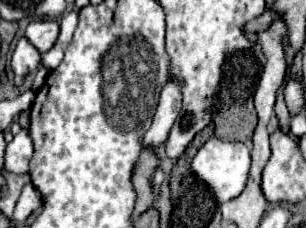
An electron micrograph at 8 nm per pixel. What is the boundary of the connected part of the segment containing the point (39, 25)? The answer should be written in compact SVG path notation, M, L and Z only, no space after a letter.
M37 20L31 22L25 30L25 38L39 50L47 52L59 36L59 24L55 20Z

